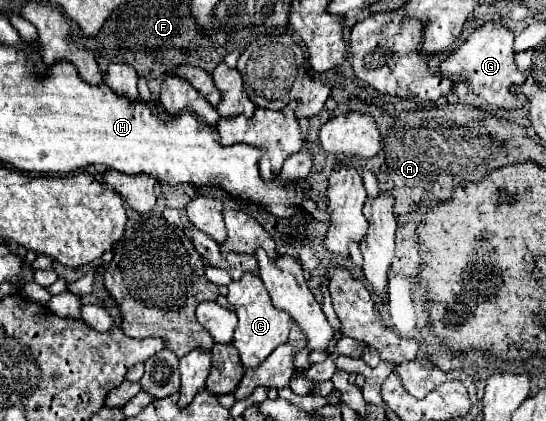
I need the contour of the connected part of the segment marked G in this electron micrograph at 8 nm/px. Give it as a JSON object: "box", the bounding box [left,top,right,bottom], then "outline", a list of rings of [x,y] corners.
{"box":[440,22,524,110],"outline":[[[486,22],[484,26],[474,30],[468,40],[440,64],[440,72],[444,76],[468,78],[472,90],[476,92],[476,106],[478,102],[488,102],[488,110],[514,110],[514,104],[516,108],[524,106],[524,96],[516,96],[510,92],[512,86],[524,84],[524,74],[516,68],[514,54],[514,34],[498,22]]]}

